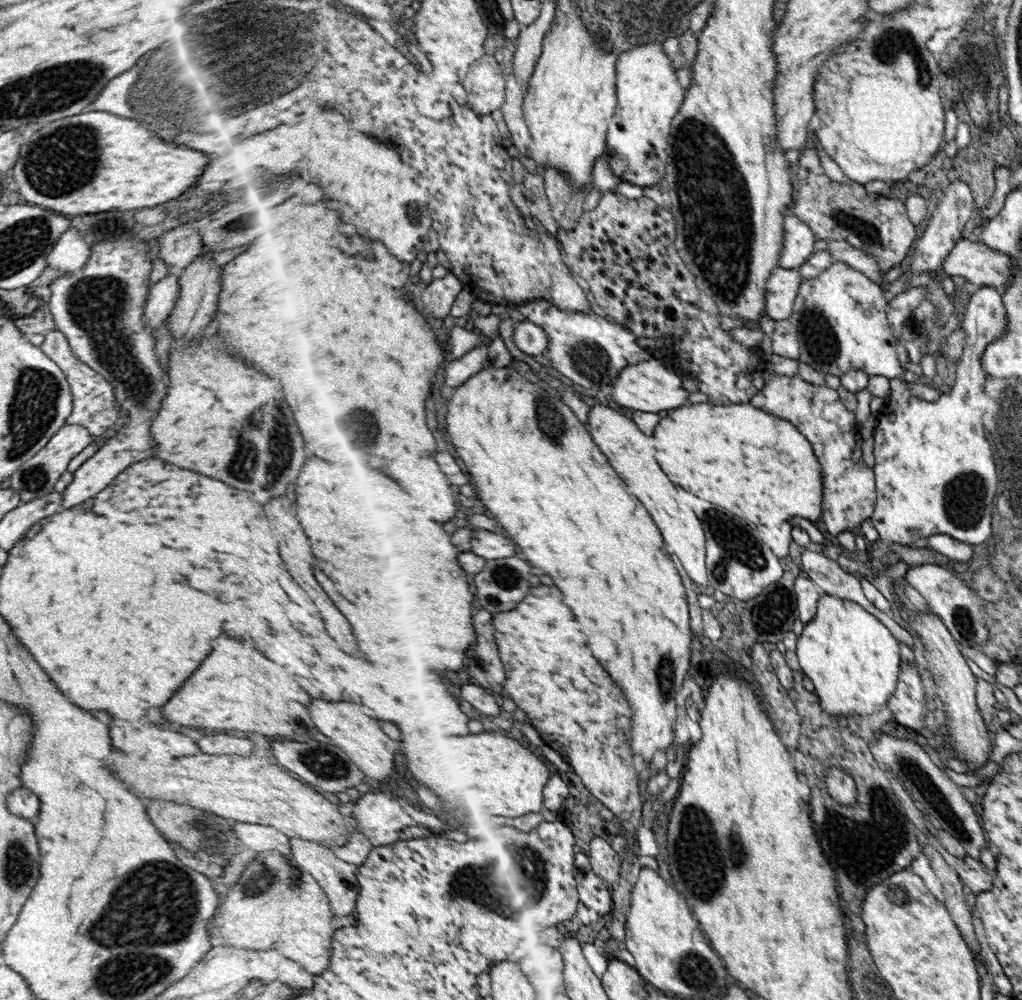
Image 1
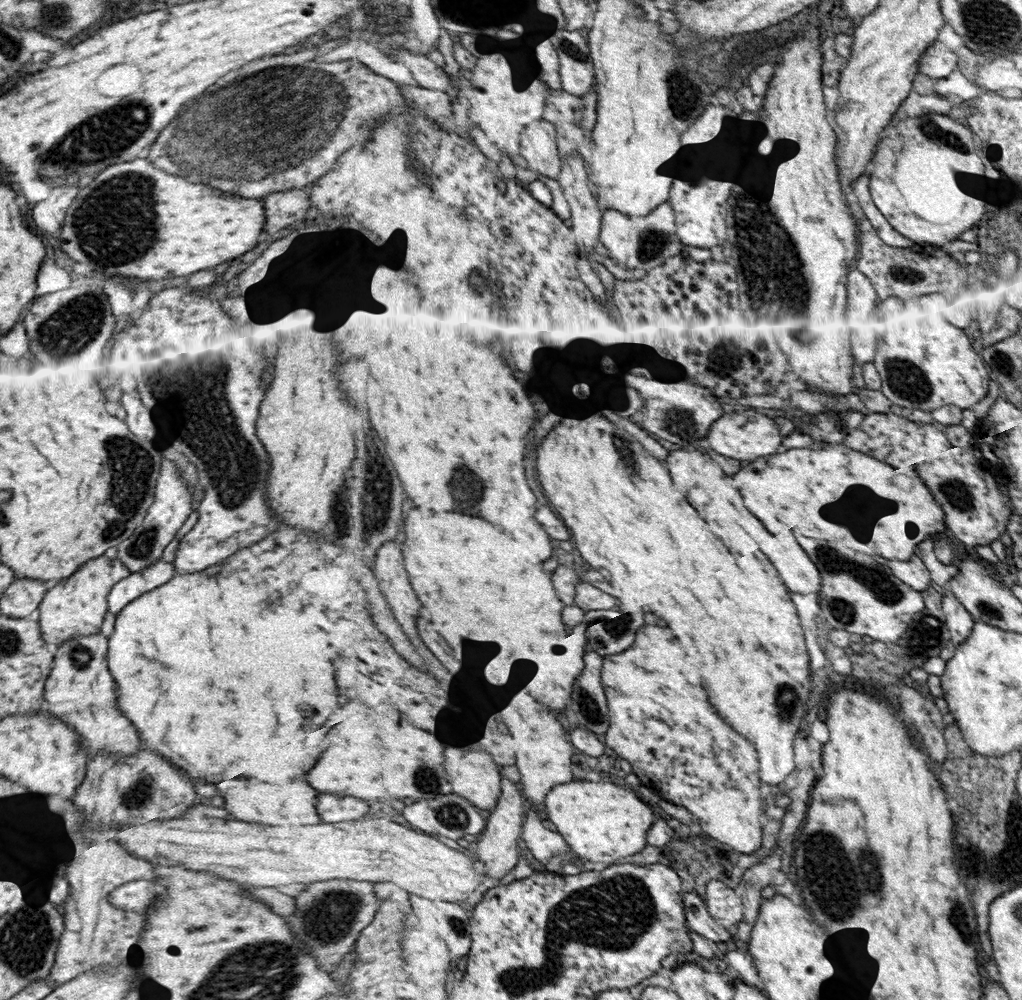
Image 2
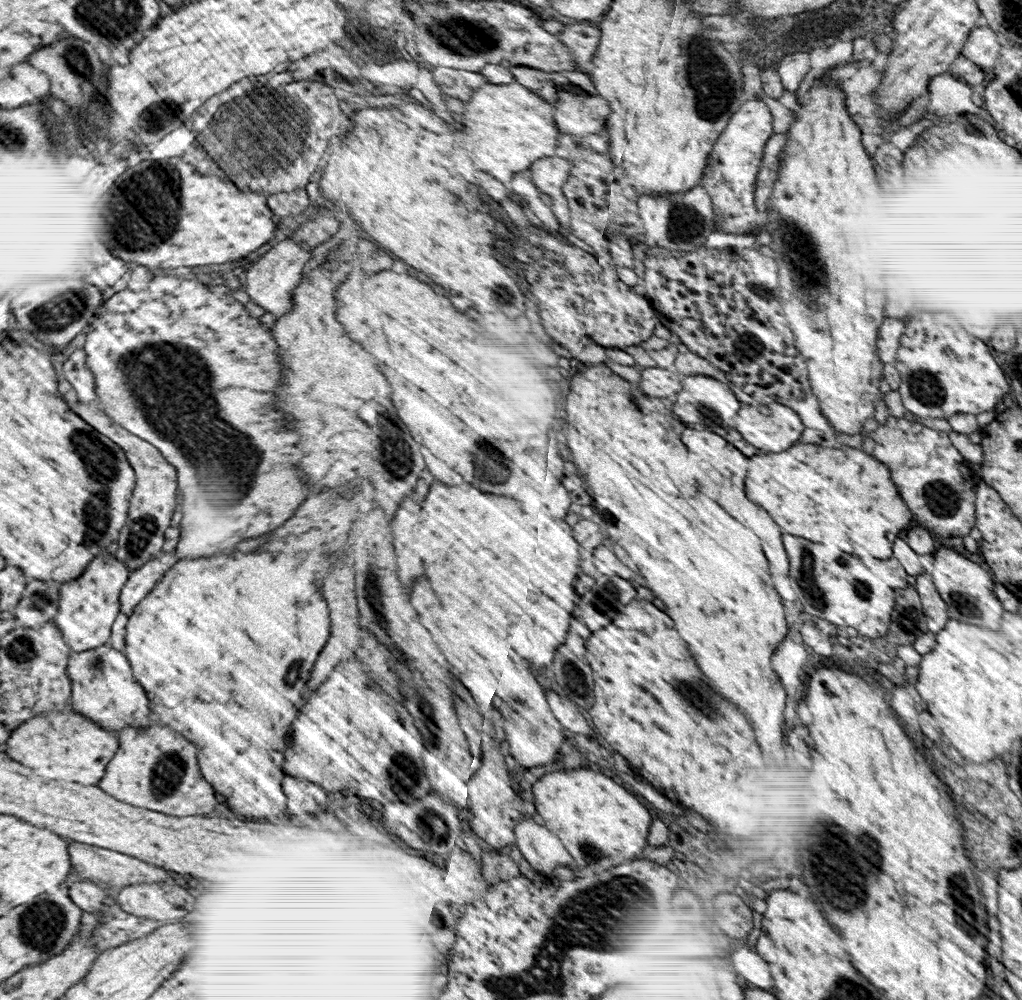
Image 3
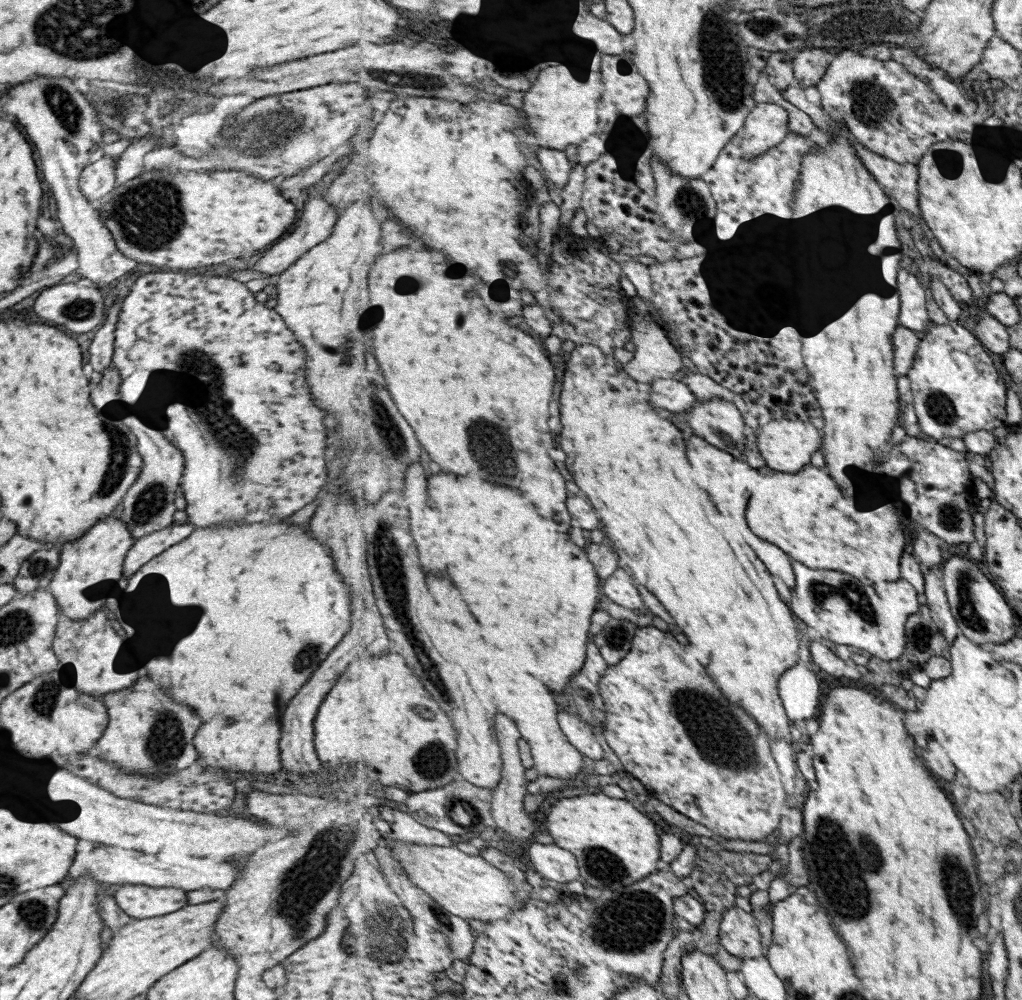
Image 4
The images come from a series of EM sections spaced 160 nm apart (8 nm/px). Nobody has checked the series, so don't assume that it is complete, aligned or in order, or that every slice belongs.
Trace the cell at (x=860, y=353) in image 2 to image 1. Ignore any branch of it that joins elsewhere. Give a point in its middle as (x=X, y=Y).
(x=784, y=287)

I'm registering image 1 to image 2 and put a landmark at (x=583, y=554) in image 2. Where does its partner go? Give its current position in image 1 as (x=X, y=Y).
(x=500, y=503)

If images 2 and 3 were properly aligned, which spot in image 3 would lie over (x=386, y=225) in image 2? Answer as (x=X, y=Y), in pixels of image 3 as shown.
(x=382, y=243)

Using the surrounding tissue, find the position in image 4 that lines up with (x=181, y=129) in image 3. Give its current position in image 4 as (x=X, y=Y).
(x=170, y=138)

